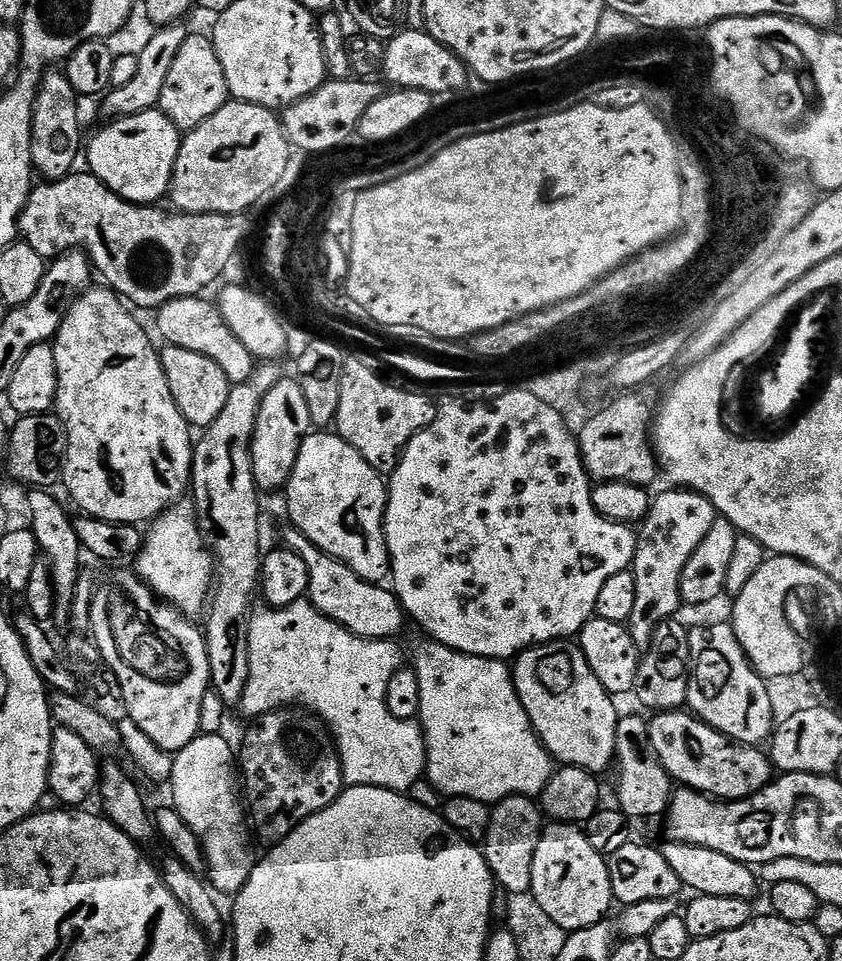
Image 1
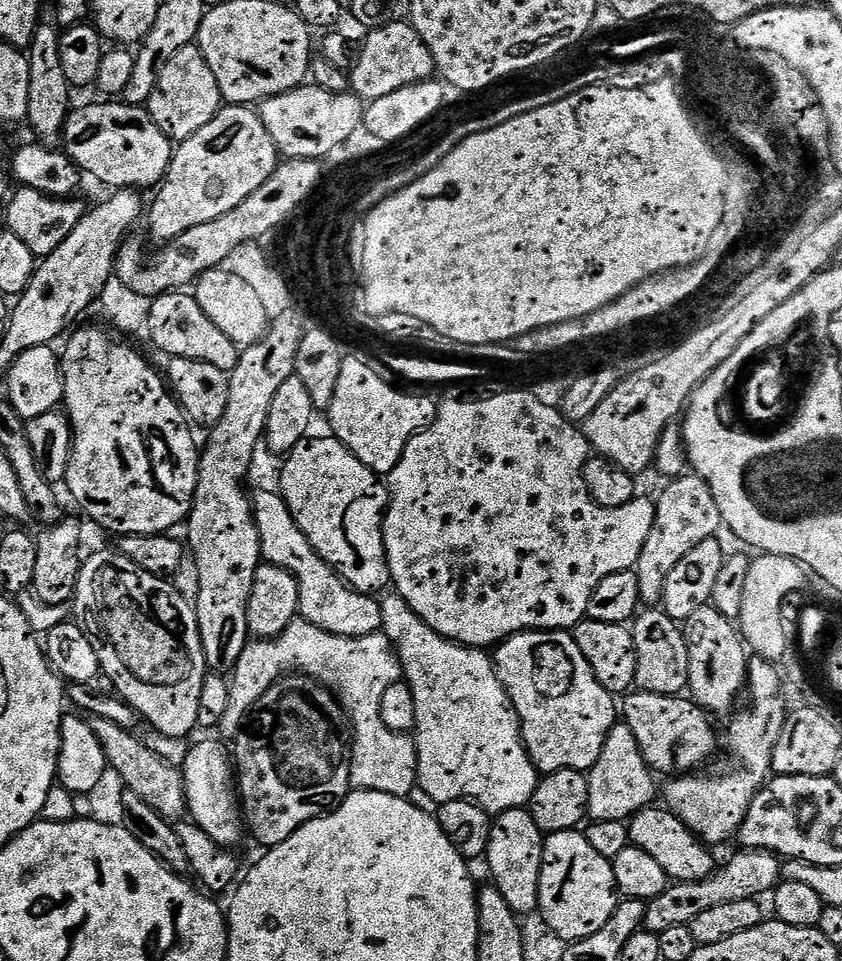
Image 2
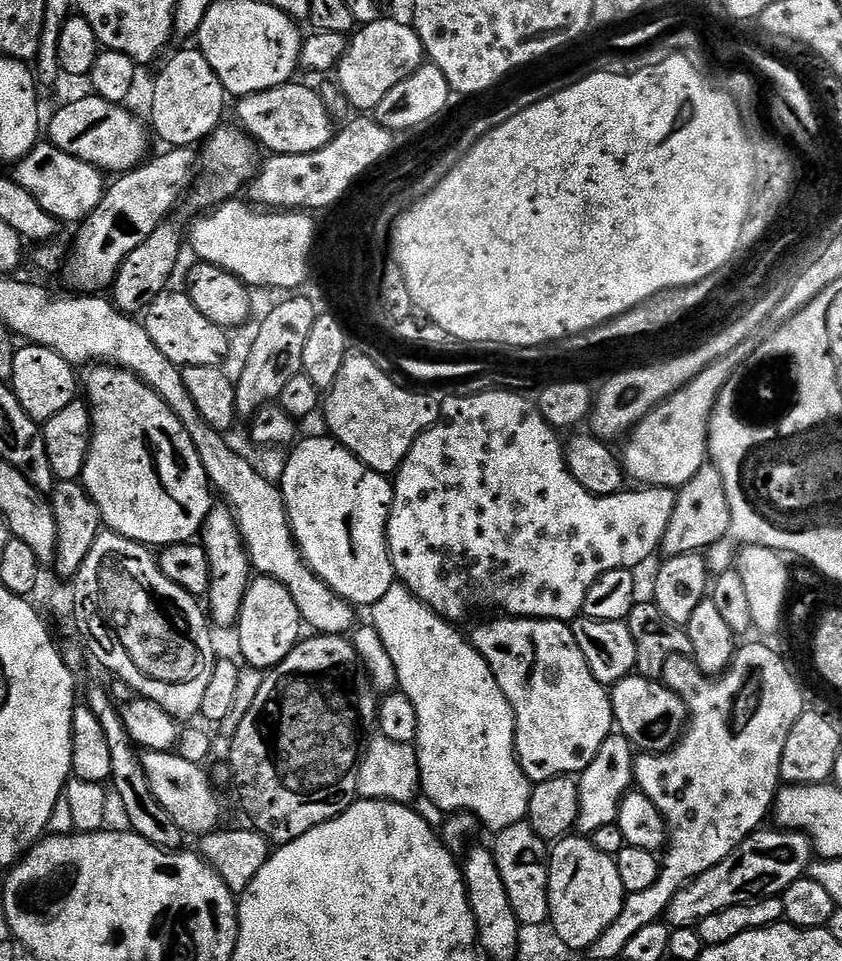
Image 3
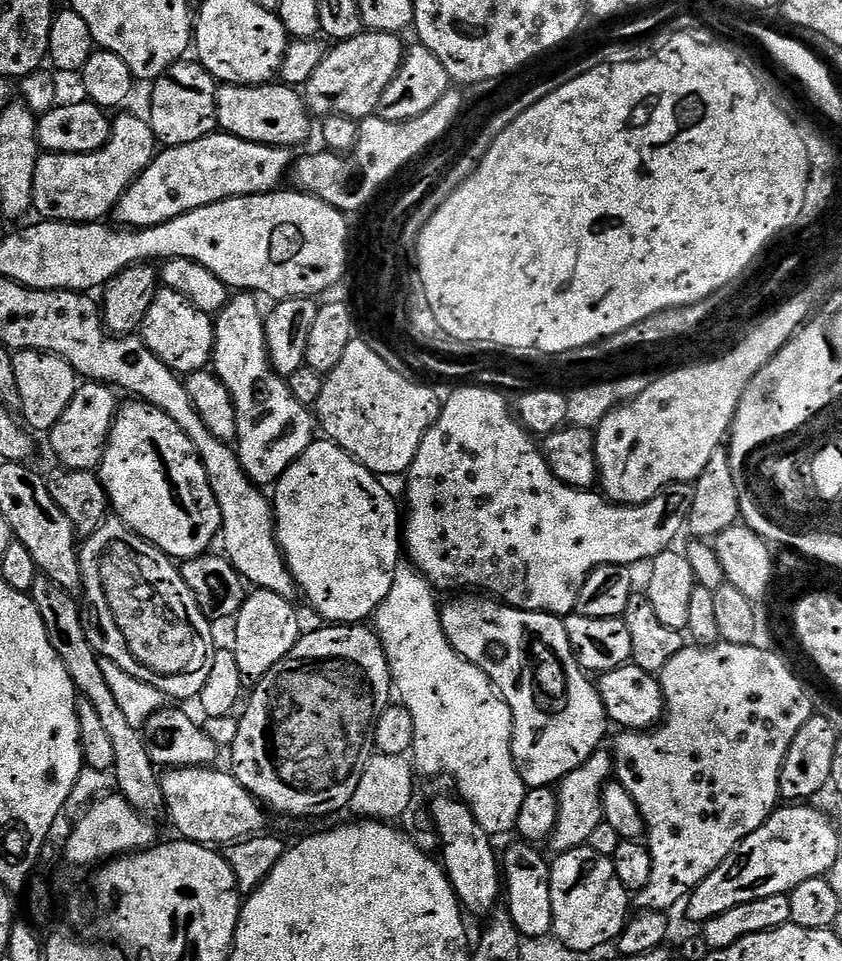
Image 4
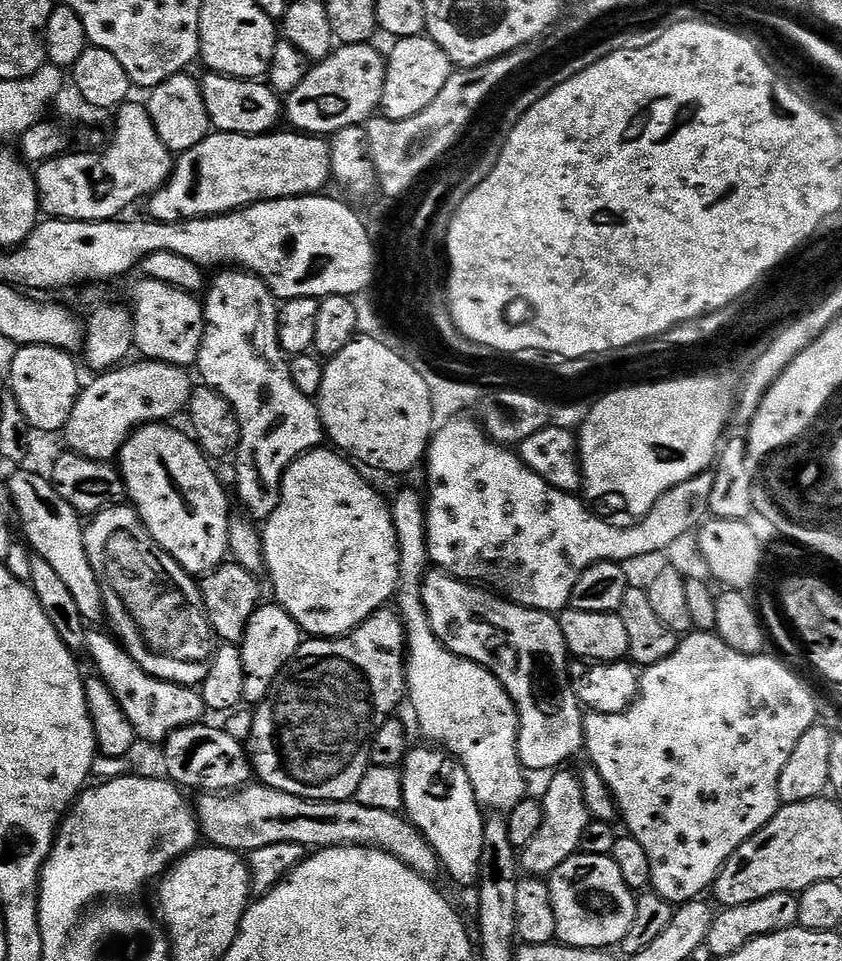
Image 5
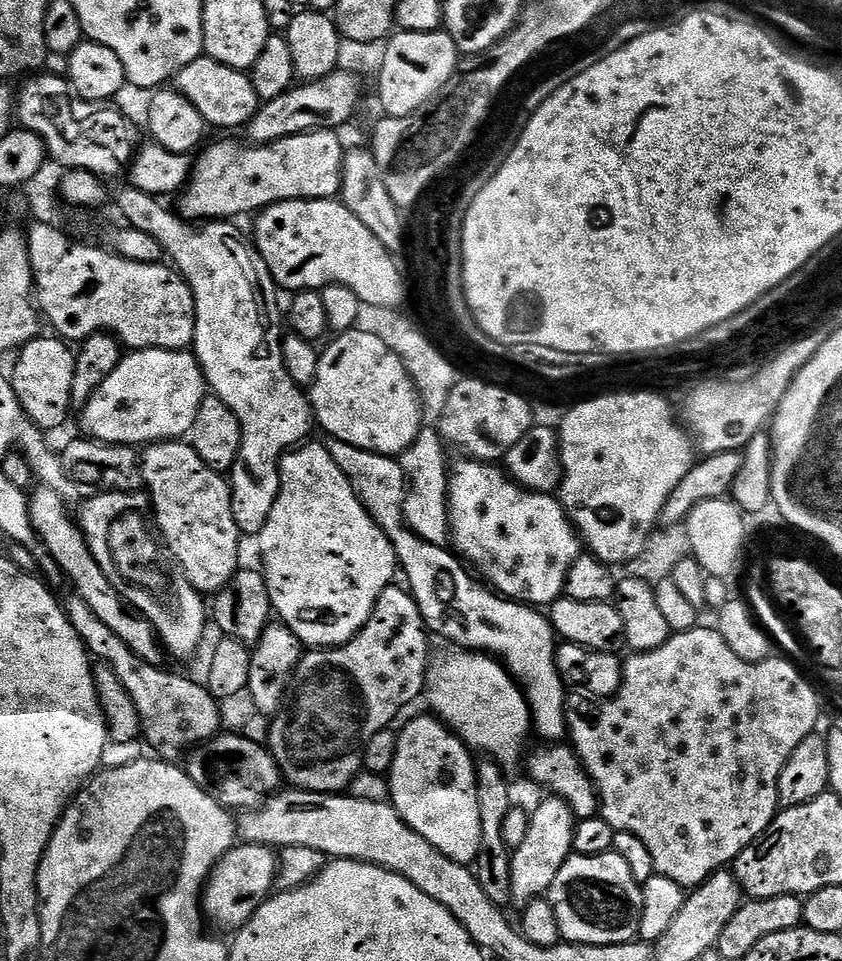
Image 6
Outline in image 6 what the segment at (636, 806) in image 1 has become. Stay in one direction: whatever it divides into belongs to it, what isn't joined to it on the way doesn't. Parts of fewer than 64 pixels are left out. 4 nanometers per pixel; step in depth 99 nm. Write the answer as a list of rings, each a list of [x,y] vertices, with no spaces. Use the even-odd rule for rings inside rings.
[[[549,795],[530,812],[530,830],[526,830],[526,838],[522,846],[512,852],[512,865],[510,866],[510,882],[512,883],[511,903],[517,906],[529,904],[532,900],[547,897],[550,886],[554,886],[554,878],[558,878],[558,870],[573,855],[572,843],[574,830],[578,823],[566,801]]]

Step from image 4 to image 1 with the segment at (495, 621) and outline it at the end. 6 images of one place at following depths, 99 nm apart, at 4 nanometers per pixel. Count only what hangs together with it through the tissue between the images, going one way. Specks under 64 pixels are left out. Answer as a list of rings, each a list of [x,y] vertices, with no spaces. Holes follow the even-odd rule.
[[[551,640],[548,644],[535,644],[533,648],[527,648],[526,651],[521,652],[519,656],[515,657],[514,667],[512,668],[512,680],[516,684],[518,698],[526,710],[534,730],[538,734],[538,738],[543,742],[545,750],[552,755],[553,761],[570,768],[581,768],[593,774],[601,774],[600,772],[606,771],[607,768],[609,771],[610,750],[615,749],[616,746],[616,727],[620,721],[621,713],[619,711],[616,712],[617,701],[605,690],[602,682],[598,682],[598,678],[594,678],[594,670],[590,670],[590,666],[582,654],[579,643],[569,642],[568,640]]]

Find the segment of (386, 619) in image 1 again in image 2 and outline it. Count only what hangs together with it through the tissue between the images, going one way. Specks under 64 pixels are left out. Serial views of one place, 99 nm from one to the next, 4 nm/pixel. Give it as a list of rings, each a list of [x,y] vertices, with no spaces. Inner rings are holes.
[[[279,491],[260,492],[251,497],[252,513],[256,516],[258,538],[260,539],[260,555],[274,566],[282,566],[294,574],[298,582],[300,595],[299,619],[310,622],[330,634],[338,634],[346,638],[362,638],[382,629],[382,610],[380,600],[375,595],[360,592],[343,580],[326,561],[310,546],[306,534],[294,522],[290,510],[286,506]]]

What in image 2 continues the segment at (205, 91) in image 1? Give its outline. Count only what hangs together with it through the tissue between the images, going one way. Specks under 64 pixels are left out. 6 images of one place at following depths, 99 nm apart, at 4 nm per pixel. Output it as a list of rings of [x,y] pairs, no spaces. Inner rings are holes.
[[[195,43],[182,46],[182,50],[178,50],[178,54],[170,58],[170,62],[166,62],[162,75],[158,77],[158,86],[154,86],[154,94],[148,99],[146,107],[158,130],[162,130],[162,134],[166,134],[173,142],[190,138],[190,134],[198,134],[198,130],[202,130],[202,126],[206,126],[210,118],[220,113],[222,97],[218,90],[218,78],[214,78],[214,70],[210,70],[202,50]]]

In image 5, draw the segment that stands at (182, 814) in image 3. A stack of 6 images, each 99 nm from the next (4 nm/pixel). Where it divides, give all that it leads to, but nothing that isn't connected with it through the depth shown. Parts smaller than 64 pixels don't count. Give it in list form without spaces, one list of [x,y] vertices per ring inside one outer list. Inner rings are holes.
[[[259,782],[249,783],[247,786],[235,792],[206,792],[197,795],[197,800],[194,800],[194,811],[198,821],[198,827],[202,833],[203,839],[209,845],[225,848],[231,852],[239,852],[247,854],[258,850],[258,846],[274,846],[278,842],[294,842],[295,844],[304,844],[310,850],[319,850],[321,848],[337,848],[343,844],[363,844],[370,848],[381,848],[383,852],[388,852],[394,858],[398,858],[406,866],[410,866],[417,872],[419,876],[426,876],[429,878],[435,877],[435,872],[441,871],[440,859],[436,857],[436,851],[430,846],[430,842],[426,842],[423,834],[412,825],[411,820],[405,818],[400,812],[391,812],[390,810],[374,810],[374,806],[362,806],[355,798],[350,800],[307,800],[306,798],[298,798],[294,794],[286,794],[282,790],[274,790],[268,788],[265,784]]]

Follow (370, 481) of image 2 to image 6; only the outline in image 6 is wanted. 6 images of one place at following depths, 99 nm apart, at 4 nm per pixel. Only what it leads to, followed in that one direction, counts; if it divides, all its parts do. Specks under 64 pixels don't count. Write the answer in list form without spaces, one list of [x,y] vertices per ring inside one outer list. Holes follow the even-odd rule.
[[[312,443],[293,448],[280,461],[281,490],[269,520],[259,534],[258,543],[273,613],[298,637],[301,645],[323,650],[340,648],[359,634],[382,590],[393,583],[392,575],[397,575],[398,561],[390,538],[386,538],[365,510],[346,474],[338,470],[338,462],[330,458],[323,443]]]

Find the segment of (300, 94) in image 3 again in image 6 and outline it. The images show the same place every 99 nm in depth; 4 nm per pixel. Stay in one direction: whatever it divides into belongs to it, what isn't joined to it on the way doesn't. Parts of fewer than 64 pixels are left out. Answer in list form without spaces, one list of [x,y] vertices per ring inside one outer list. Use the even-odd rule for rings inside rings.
[[[199,56],[190,66],[186,66],[174,78],[175,87],[202,114],[205,125],[216,128],[243,129],[254,118],[262,101],[254,90],[247,71],[222,66],[222,62],[214,62],[209,56]]]

